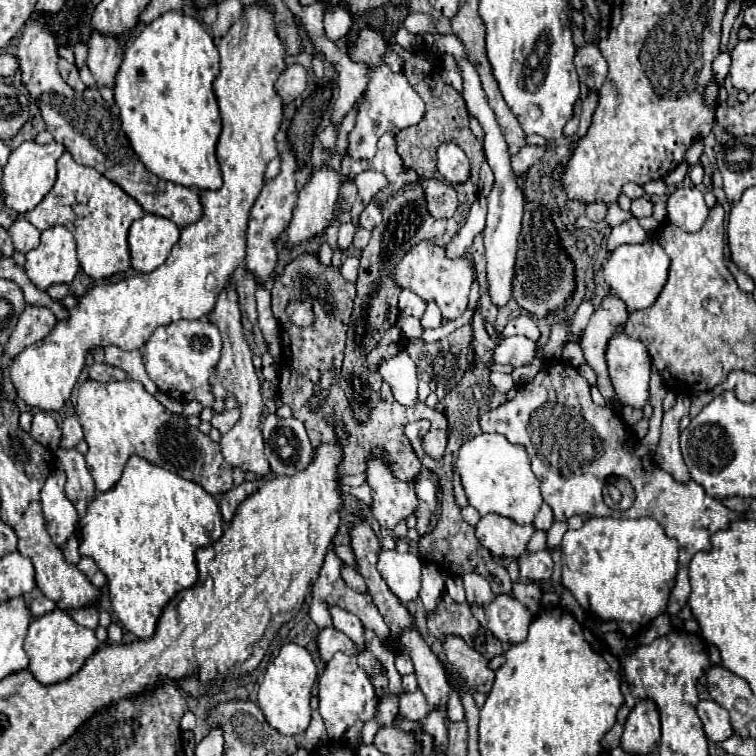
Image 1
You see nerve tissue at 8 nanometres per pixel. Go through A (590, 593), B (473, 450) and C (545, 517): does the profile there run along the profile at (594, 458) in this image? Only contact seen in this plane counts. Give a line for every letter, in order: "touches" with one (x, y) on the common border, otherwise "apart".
A: touches (663, 531)
B: touches (527, 455)
C: touches (550, 508)

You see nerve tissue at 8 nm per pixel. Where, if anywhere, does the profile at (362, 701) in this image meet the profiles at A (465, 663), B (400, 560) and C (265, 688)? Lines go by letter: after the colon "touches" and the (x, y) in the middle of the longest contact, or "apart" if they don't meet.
A: apart
B: apart
C: touches (316, 681)

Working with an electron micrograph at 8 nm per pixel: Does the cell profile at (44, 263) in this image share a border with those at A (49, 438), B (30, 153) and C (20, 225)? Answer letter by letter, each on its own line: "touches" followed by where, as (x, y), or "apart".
A: apart
B: apart
C: touches (37, 246)

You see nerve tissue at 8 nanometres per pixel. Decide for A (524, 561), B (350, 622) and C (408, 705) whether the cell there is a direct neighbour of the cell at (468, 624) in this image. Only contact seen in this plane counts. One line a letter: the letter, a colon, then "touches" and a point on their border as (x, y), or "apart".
A: apart
B: apart
C: apart

